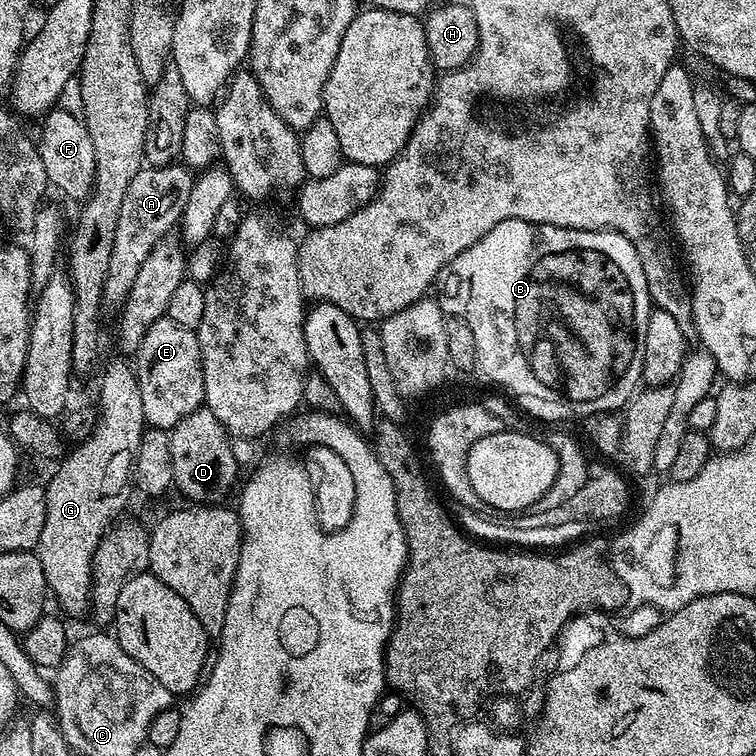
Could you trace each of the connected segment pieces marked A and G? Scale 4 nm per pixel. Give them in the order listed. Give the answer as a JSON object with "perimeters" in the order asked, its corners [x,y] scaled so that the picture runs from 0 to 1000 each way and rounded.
{"perimeters":[[[[237,216],[209,222],[193,220],[173,237],[167,258],[161,262],[156,296],[147,320],[140,373],[136,374],[136,401],[142,406],[146,403],[153,407],[163,403],[173,380],[177,378],[183,357],[193,347],[204,325],[231,306],[251,259],[255,237],[255,229]]],[[[148,476],[144,479],[143,483],[139,484],[138,499],[135,499],[132,503],[132,532],[130,530],[130,541],[131,541],[131,550],[128,553],[127,562],[124,563],[122,571],[119,571],[115,578],[112,578],[111,581],[107,581],[104,586],[101,587],[102,593],[98,594],[97,598],[94,594],[94,597],[91,597],[89,602],[86,602],[85,607],[78,610],[78,612],[73,615],[74,626],[71,626],[70,630],[65,632],[65,635],[61,635],[61,644],[58,647],[58,652],[61,653],[61,696],[56,696],[56,712],[50,712],[50,717],[48,718],[48,722],[45,726],[49,738],[52,738],[52,741],[56,743],[56,759],[58,761],[58,763],[61,765],[61,770],[63,771],[63,783],[67,784],[67,787],[70,786],[74,787],[74,794],[77,798],[79,798],[79,804],[81,804],[81,807],[78,806],[78,808],[83,811],[86,816],[90,816],[90,815],[115,816],[118,813],[119,806],[122,803],[122,735],[127,730],[127,724],[132,720],[132,713],[135,713],[135,710],[138,709],[138,705],[144,702],[144,700],[149,697],[151,689],[155,687],[155,684],[152,685],[152,683],[156,681],[157,677],[161,676],[163,672],[167,671],[169,667],[169,646],[172,651],[172,642],[176,639],[175,614],[180,608],[180,597],[183,595],[183,585],[188,585],[188,574],[190,573],[190,569],[193,565],[190,560],[190,544],[188,542],[188,516],[183,511],[183,500],[180,499],[180,488],[179,485],[176,485],[173,480],[171,480],[171,478],[168,481],[168,479],[164,476]]]]}

